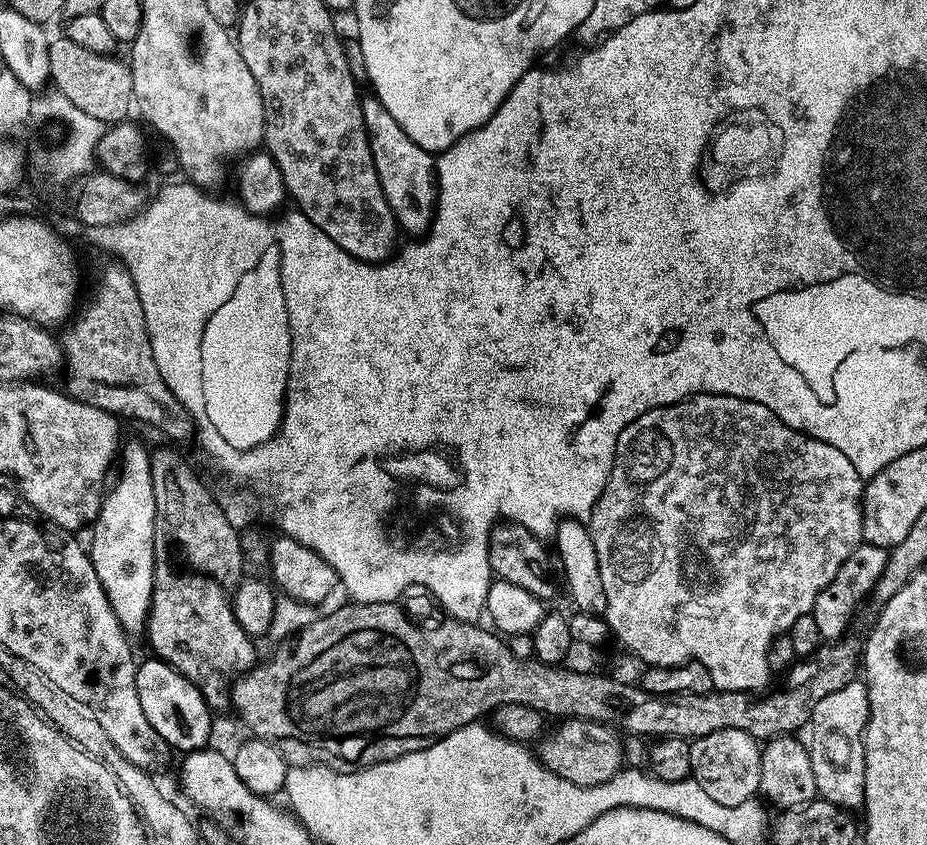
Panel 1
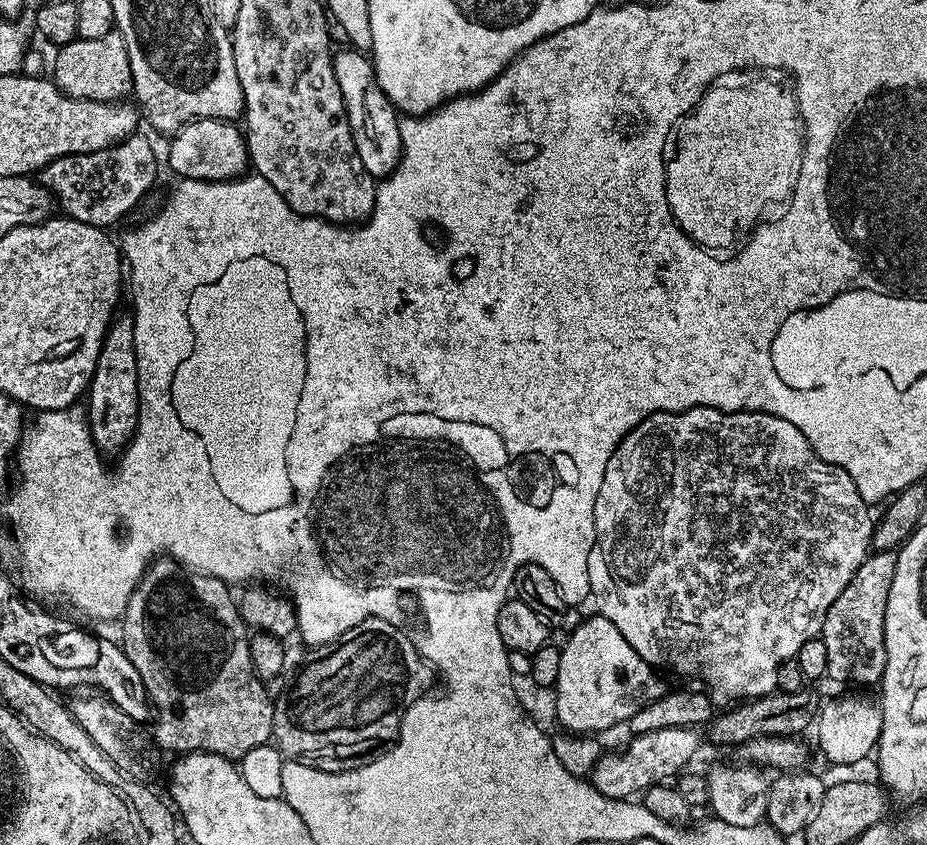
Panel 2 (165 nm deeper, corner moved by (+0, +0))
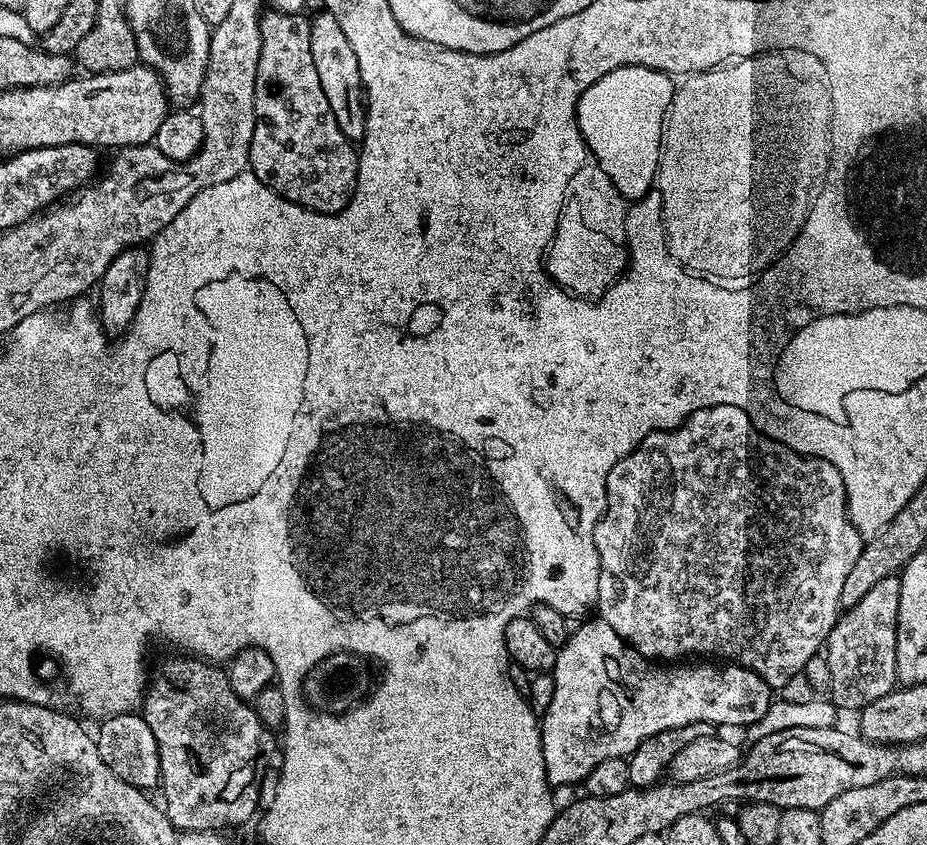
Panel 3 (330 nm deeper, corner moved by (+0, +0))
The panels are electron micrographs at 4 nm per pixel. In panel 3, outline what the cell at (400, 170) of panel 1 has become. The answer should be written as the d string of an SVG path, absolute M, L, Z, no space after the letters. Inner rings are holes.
M327 10L317 12L311 17L310 54L314 54L314 70L318 70L318 82L322 82L322 94L326 94L326 102L330 102L330 110L334 110L334 118L346 134L346 138L359 142L364 138L364 121L366 119L366 98L360 83L360 67L358 54L354 54L354 46L346 42L346 34Z

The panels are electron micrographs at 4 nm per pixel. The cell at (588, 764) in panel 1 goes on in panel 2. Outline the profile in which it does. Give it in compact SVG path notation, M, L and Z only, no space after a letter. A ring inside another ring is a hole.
M685 726L650 730L641 736L632 736L621 752L601 755L590 777L591 787L598 789L606 798L626 800L639 797L653 784L671 781L680 776L695 758L700 748L700 736L696 732L699 731L695 727Z

